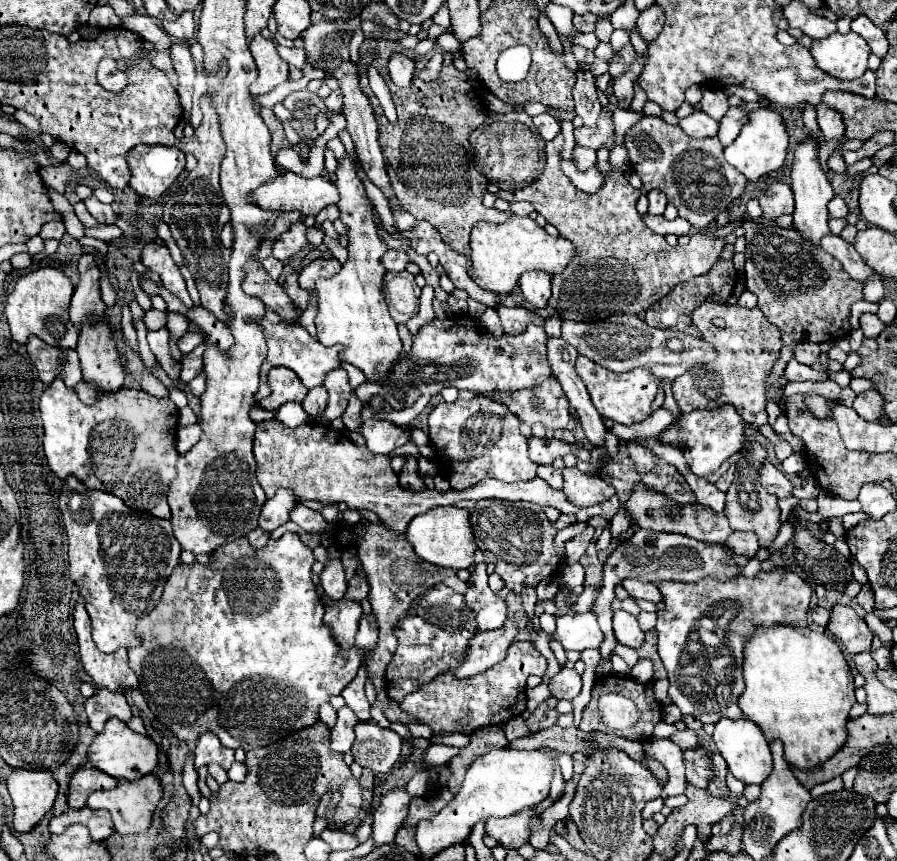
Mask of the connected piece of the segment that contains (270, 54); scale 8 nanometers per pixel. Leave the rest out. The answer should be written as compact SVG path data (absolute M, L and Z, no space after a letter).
M257 34L251 40L249 48L251 48L251 54L253 54L253 58L257 62L257 68L259 68L257 84L249 86L253 96L267 94L271 88L275 88L277 84L283 84L287 80L287 76L289 76L287 62L277 54L277 48L271 40Z

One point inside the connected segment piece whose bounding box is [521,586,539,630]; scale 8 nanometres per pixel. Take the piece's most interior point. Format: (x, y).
(529, 598)

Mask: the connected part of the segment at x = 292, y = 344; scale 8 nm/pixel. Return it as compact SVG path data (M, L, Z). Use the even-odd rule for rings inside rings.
M267 308L267 316L263 318L263 332L265 332L265 340L269 344L269 354L267 354L267 360L263 362L263 366L261 366L261 386L255 392L255 396L253 396L255 402L267 398L267 394L269 394L267 376L269 376L269 370L275 368L275 366L289 366L289 370L293 370L307 388L319 386L323 382L325 374L331 368L339 368L339 352L341 352L339 346L329 346L327 348L327 346L319 344L319 340L315 340L301 324L297 324L297 322L289 324L289 322L285 322L271 308Z

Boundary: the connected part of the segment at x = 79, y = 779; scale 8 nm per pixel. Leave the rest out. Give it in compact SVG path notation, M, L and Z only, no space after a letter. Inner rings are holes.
M81 766L69 784L69 792L67 792L67 804L69 808L83 808L85 800L91 792L95 790L111 790L115 788L115 778L107 776L105 772L93 768L93 766Z

